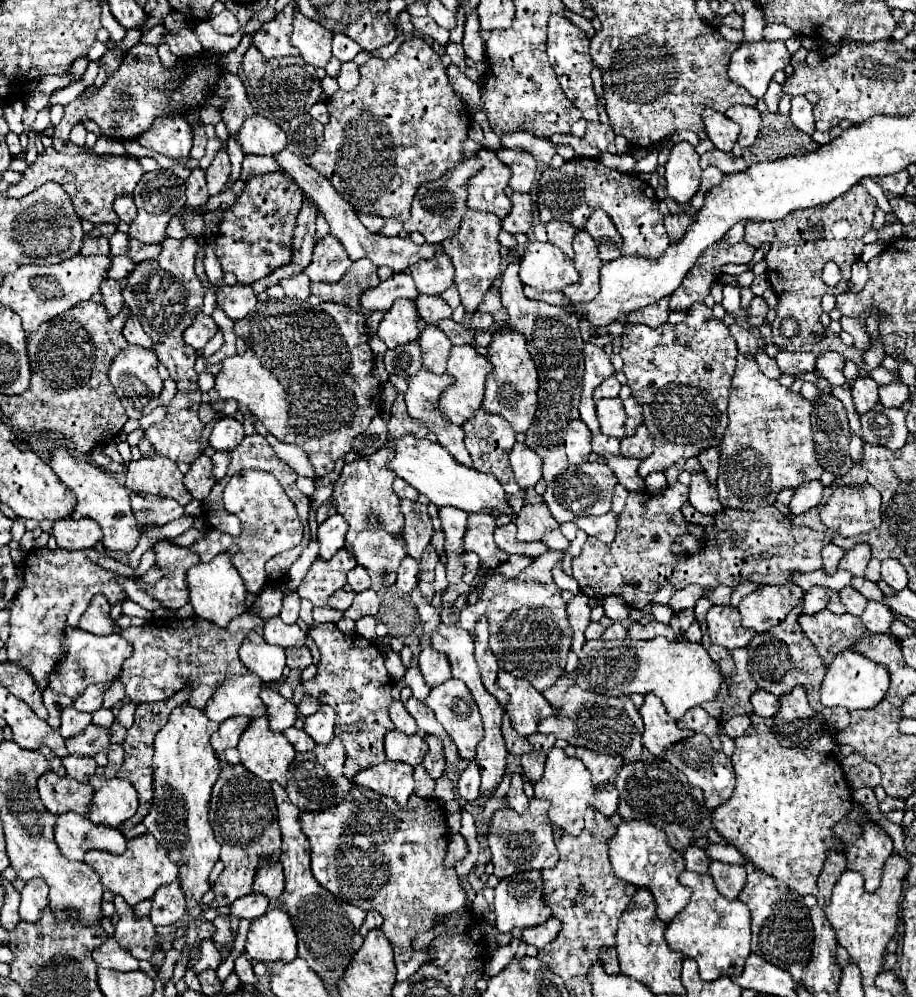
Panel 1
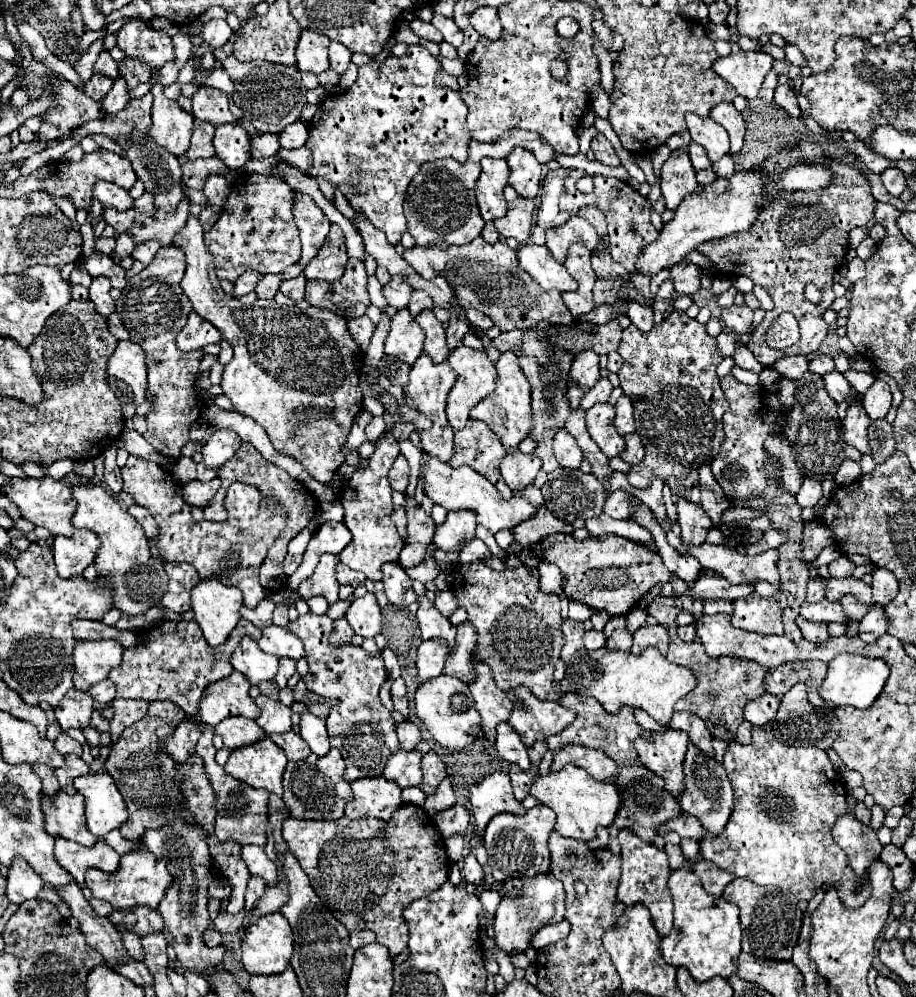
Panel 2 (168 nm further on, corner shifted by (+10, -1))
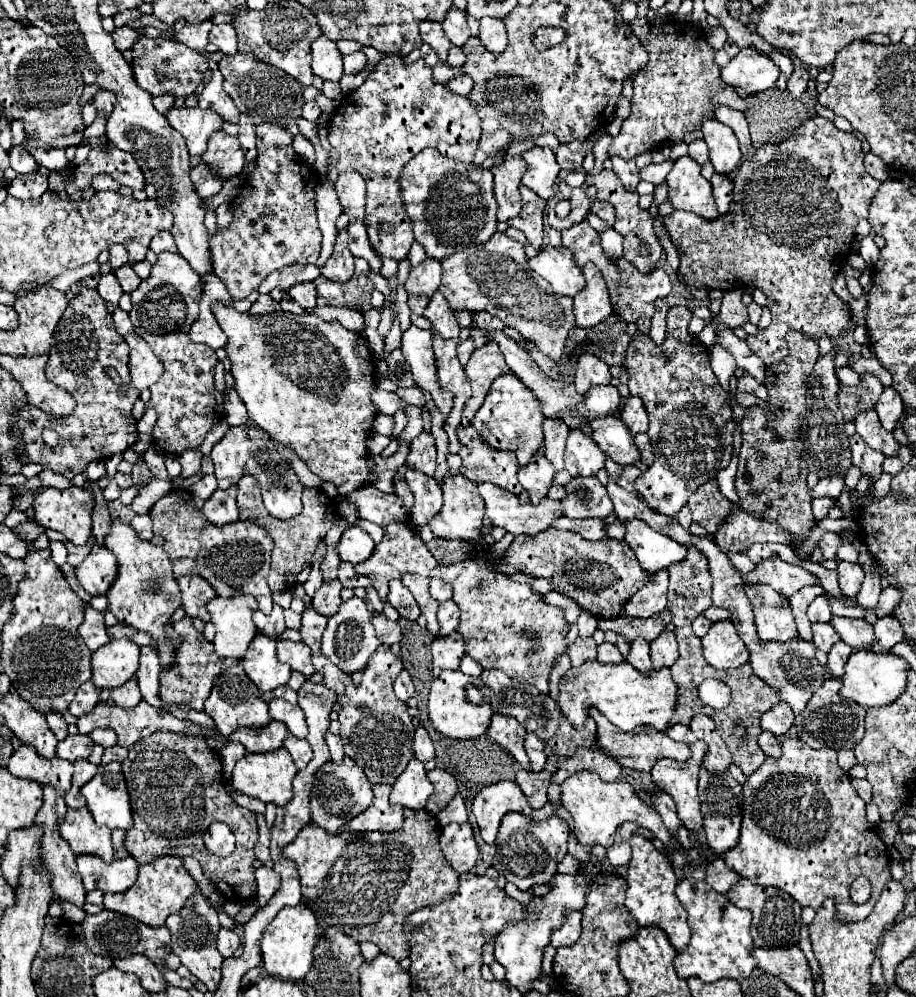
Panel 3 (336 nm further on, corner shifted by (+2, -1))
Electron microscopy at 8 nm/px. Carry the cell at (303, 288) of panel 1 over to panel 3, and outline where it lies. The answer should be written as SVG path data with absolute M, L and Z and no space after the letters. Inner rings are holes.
M305 281L305 283L299 283L299 285L293 285L291 289L287 289L289 297L295 299L303 309L313 309L315 307L315 299L317 299L317 293L315 293L315 285L311 281Z

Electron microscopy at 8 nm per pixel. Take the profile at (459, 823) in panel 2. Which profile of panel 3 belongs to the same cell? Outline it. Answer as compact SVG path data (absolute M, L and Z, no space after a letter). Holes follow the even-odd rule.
M449 823L441 829L441 849L457 873L467 873L475 867L479 859L479 847L475 843L473 825Z

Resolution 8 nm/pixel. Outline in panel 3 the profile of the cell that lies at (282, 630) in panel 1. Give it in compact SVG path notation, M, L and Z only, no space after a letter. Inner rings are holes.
M279 639L277 657L281 663L289 663L293 671L299 671L307 677L311 673L315 673L313 665L311 665L311 649L303 641L295 643L295 641L287 641L287 639Z

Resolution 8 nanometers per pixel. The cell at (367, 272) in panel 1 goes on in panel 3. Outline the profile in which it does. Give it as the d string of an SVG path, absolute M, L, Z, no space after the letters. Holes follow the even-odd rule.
M355 259L355 273L347 283L335 283L325 277L317 277L317 305L333 305L333 307L347 307L359 313L371 309L371 293L373 285L367 279L369 263L365 259Z

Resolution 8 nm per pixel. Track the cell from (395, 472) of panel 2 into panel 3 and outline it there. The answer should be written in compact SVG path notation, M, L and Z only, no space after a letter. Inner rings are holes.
M425 431L411 441L409 457L405 463L409 469L421 471L423 475L433 475L435 473L435 443L433 437L427 435Z

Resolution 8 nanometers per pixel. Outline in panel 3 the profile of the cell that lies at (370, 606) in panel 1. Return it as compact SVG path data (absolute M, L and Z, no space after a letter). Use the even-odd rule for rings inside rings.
M373 611L373 613L371 613L371 625L373 625L373 629L375 629L377 639L379 639L383 645L399 643L401 637L403 637L399 623L389 621L389 619L387 619L383 613L379 613L379 611Z

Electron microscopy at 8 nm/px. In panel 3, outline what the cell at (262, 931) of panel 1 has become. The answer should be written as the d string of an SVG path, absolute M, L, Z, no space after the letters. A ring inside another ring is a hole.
M297 905L297 907L285 907L277 913L277 917L269 923L263 935L263 969L279 979L289 979L289 981L301 981L305 973L311 969L313 961L313 947L317 943L317 937L321 935L321 927L317 925L317 917L309 907Z

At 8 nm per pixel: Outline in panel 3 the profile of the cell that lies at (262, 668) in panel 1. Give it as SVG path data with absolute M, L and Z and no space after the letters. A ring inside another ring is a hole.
M257 635L241 659L245 673L255 681L259 691L273 691L289 681L291 667L277 659L275 643L277 641L269 639L267 635Z

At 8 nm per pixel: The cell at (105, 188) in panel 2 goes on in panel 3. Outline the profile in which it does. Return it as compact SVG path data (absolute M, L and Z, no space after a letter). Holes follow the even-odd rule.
M101 173L101 175L97 175L97 177L93 179L91 187L93 187L95 191L119 191L121 185L119 185L115 179L111 179L109 175Z

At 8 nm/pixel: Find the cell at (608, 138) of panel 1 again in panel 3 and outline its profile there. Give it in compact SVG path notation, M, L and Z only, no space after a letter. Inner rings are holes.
M613 155L613 157L611 157L611 163L613 163L613 171L619 175L619 179L621 179L623 185L625 185L625 189L635 191L635 187L637 187L637 183L639 183L639 169L637 169L635 161L633 161L633 159L627 161L627 159L623 159L623 157Z

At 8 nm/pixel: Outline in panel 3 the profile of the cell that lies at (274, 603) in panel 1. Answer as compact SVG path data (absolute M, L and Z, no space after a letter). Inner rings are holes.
M273 605L271 615L265 615L261 611L253 613L253 623L257 629L269 637L277 637L285 631L285 621L283 621L283 609L279 605Z

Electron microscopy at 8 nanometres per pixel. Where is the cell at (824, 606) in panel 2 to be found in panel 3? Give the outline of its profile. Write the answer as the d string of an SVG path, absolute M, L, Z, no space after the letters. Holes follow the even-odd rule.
M831 617L831 625L841 635L841 639L853 649L871 647L873 643L873 627L865 619L849 619L849 617Z

